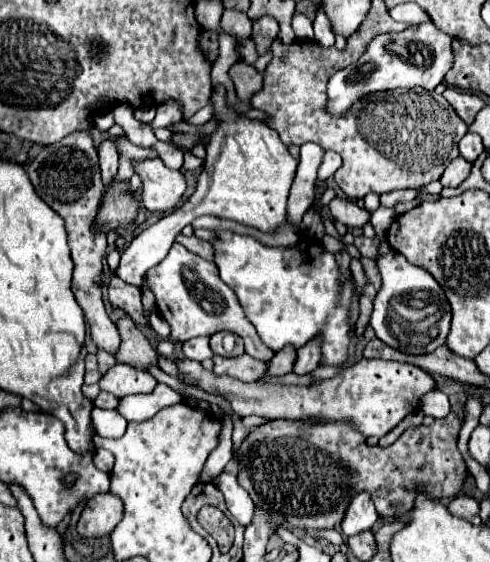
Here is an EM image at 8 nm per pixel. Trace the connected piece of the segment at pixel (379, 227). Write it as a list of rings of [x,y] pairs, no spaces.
[[[378,207],[378,209],[372,213],[372,227],[376,229],[376,235],[378,235],[378,237],[384,237],[384,235],[388,233],[392,221],[394,221],[394,211],[392,211],[392,209]]]

